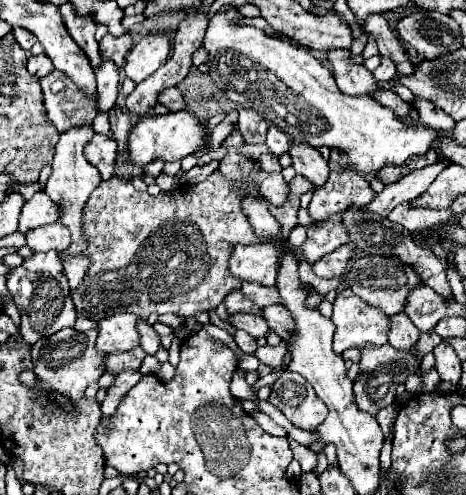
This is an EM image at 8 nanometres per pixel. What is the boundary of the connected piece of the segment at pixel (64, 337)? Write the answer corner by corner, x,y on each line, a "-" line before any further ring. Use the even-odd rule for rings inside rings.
63,328
49,338
41,338
31,346
31,360
33,370
39,380
65,394
73,404
83,398
85,388
95,382
103,374
103,354
95,352
95,338
97,330
77,332
73,328

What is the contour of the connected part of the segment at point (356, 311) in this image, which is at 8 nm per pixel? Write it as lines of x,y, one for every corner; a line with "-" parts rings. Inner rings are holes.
349,288
341,290
333,302
335,340
333,350
341,354
347,348
361,348
363,344
385,344
387,342
387,316
365,304

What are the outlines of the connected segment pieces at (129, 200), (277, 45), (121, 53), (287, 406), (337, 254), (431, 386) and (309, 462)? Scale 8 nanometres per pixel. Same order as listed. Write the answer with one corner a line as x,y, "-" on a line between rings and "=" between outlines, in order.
215,170
203,182
179,186
171,192
161,192
159,196
139,192
129,180
113,176
91,192
83,218
89,238
87,254
91,256
91,268
87,270
79,290
71,292
71,298
77,314
95,322
119,312
131,312
143,318
147,318
151,312
175,312
181,316
207,312
219,306
223,296
241,284
241,280
235,280
227,270
231,244
255,244
251,224
247,224
247,218
241,212
241,196
239,192
231,190
229,180
225,180
219,170
=
235,8
215,12
209,20
203,48
209,54
211,80
241,108
259,112
297,144
329,146
347,152
351,164
361,174
403,164
409,156
425,154
433,146
433,140
439,136
433,130
423,124
399,122
389,108
371,96
343,94
333,74
309,50
269,36
251,24
237,22
237,18
243,16
=
129,32
121,34
121,36
111,36
111,34
105,34
99,42
99,48
103,52
103,56
107,56
109,60
115,60
115,64
123,64
127,52
131,50
133,46
133,36
=
289,370
273,384
269,402
303,430
315,430
327,416
327,406
317,398
311,384
301,374
=
339,246
337,250
333,250
331,254
319,258
313,264
313,272
321,278
335,278
341,276
347,268
349,258
353,258
353,248
351,246
=
432,368
427,374
421,374
422,378
422,393
433,392
441,381
438,372
=
287,436
287,442
289,442
291,450
293,450
295,460
301,464
303,472
311,472
311,470
315,468
315,464
317,464
317,456
315,456
313,452
309,452
309,448
307,448
307,446
303,446
303,444
295,442
291,436

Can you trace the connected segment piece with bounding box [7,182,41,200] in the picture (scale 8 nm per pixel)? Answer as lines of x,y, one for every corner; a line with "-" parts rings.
38,182
33,184
18,184
17,186
11,187
11,190
9,190
7,196
13,192
18,192
25,198
25,200
29,200
35,192
38,192
39,190
41,190
41,188

